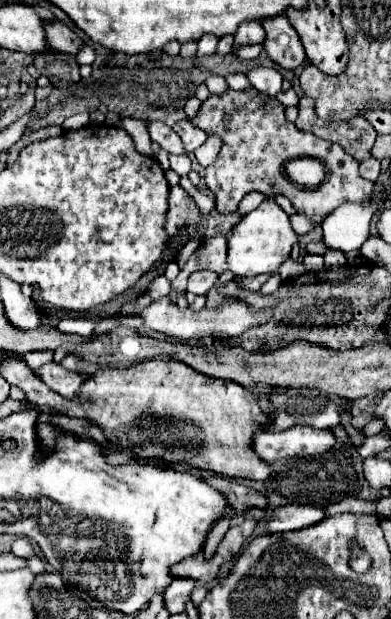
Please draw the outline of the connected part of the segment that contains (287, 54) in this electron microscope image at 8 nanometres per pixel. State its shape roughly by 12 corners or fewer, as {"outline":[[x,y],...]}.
{"outline":[[287,16],[263,20],[267,56],[285,70],[305,62]]}

